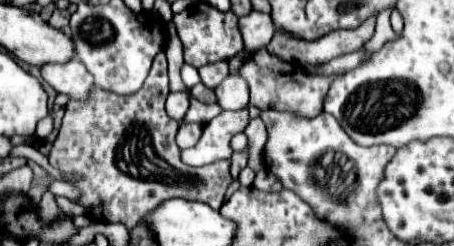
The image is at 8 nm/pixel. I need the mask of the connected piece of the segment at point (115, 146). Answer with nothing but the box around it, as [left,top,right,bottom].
[49,50,233,226]

